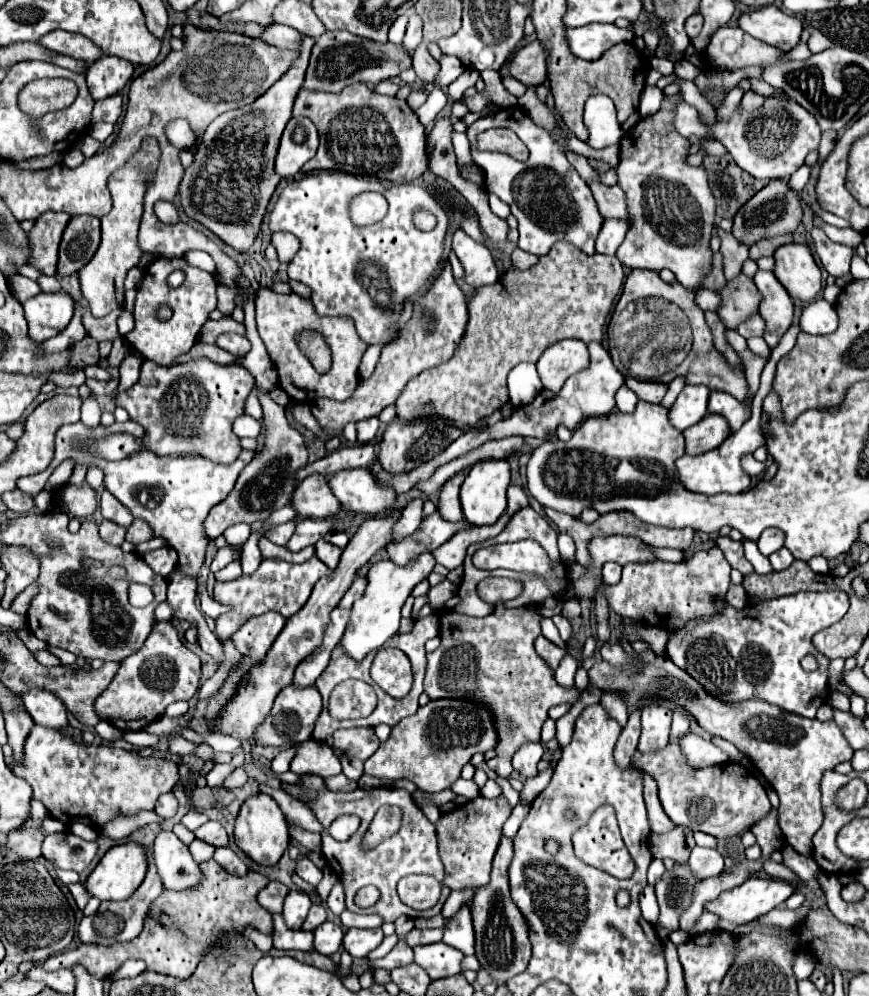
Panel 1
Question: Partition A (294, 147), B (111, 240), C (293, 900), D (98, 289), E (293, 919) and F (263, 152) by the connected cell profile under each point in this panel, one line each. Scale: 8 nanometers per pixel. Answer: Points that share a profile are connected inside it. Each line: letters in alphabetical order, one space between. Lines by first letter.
A
B D
C E
F

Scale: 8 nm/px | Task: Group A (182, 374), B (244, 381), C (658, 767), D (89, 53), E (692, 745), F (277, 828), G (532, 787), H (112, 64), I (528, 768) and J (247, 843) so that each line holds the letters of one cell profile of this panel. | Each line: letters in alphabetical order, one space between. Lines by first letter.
A B
C
D
E
F J
G
H
I

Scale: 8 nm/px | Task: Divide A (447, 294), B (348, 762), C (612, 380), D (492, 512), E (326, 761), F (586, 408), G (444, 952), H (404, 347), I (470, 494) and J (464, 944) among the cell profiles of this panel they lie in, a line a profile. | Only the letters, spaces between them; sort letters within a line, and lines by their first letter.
A H
B
C F
D I
E
G
J

